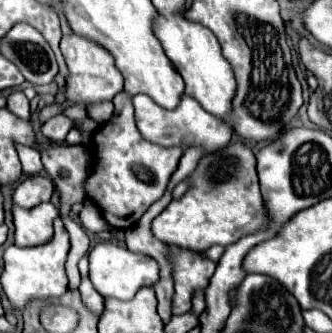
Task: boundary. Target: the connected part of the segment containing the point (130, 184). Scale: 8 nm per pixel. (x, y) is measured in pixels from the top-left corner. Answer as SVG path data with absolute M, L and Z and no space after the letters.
M125 90L113 98L113 118L99 126L93 136L97 144L97 156L101 158L101 168L93 170L85 182L87 196L101 208L105 220L113 228L121 230L135 226L145 210L165 194L169 178L175 172L179 158L183 156L183 150L179 146L157 146L141 136L135 126L131 100L133 96Z

